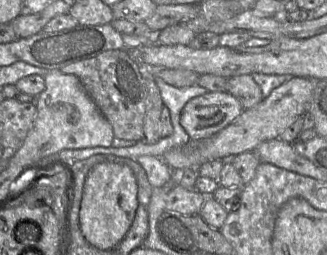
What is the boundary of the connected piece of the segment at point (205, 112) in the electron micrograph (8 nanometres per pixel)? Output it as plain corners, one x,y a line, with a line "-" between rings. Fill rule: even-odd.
207,92
190,99
182,109
180,124
192,141
220,132
244,110
240,101
227,92

